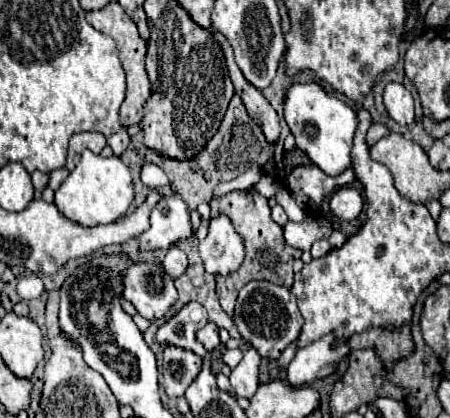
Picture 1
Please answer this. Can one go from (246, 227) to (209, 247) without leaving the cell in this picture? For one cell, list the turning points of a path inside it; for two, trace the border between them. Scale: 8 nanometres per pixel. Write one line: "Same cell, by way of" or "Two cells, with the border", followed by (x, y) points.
Two cells, with the border (210, 218), (217, 218), (222, 214), (229, 217), (245, 245), (245, 260), (242, 267), (227, 278), (223, 276), (215, 277)

